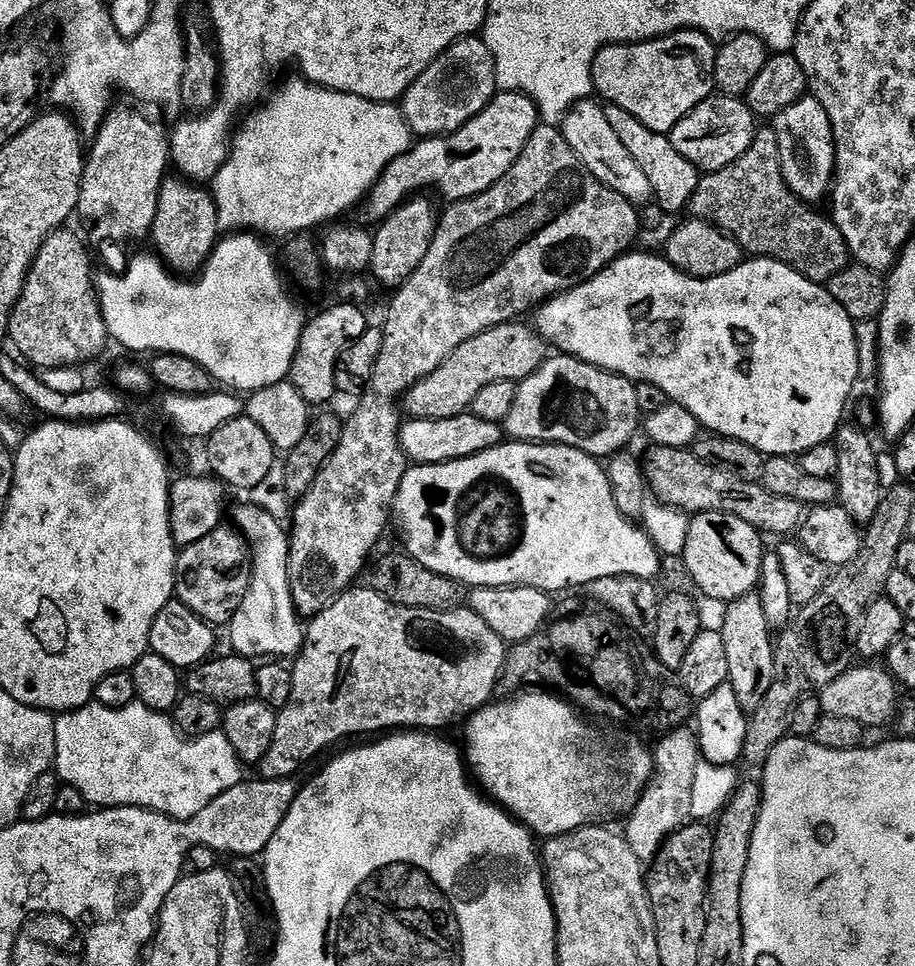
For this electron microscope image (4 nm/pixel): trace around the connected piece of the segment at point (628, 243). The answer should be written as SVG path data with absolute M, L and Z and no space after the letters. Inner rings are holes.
M541 123L534 130L534 134L530 134L530 142L526 142L522 154L518 154L518 162L514 162L514 166L510 166L510 170L506 170L506 174L502 174L502 178L498 178L498 182L494 182L494 186L490 186L490 190L486 190L477 196L471 196L468 200L457 200L449 203L445 212L443 209L436 225L436 233L430 242L430 250L426 250L426 258L422 258L422 266L418 266L418 270L414 270L412 277L401 288L395 289L393 296L396 297L393 298L392 305L388 308L388 321L382 324L384 334L382 354L378 354L378 362L374 362L374 374L370 374L370 382L359 397L359 400L361 400L360 405L356 408L356 413L349 420L347 418L341 430L341 441L338 442L337 449L324 463L317 480L310 486L309 492L300 498L295 505L297 508L296 513L292 516L292 528L290 524L290 539L288 542L288 591L292 597L292 605L296 607L297 613L301 617L311 618L322 611L324 608L320 605L322 596L330 594L330 590L338 590L341 593L347 592L353 587L354 581L352 579L363 570L368 555L375 550L376 543L383 538L384 531L388 528L388 520L390 524L390 517L394 512L400 483L410 467L408 457L400 448L402 412L398 407L398 401L419 380L434 374L434 370L438 370L438 366L442 366L442 362L446 362L446 358L450 354L454 354L454 350L458 350L458 346L462 346L462 342L470 342L470 338L474 338L474 334L482 334L488 328L493 328L495 324L506 324L515 321L517 318L523 317L520 316L523 312L529 311L528 313L531 313L544 301L553 298L553 296L561 295L572 288L577 288L582 282L594 278L604 267L614 263L619 256L623 256L625 252L629 251L635 245L632 243L635 242L636 235L640 236L642 232L639 220L560 220L564 214L568 214L578 204L596 204L598 208L608 208L610 210L610 194L614 193L614 190L610 190L605 184L598 182L598 178L591 176L586 170L586 166L582 166L578 154L574 154L574 150L570 150L570 146L564 135L561 134L559 127ZM514 208L516 208L516 212L512 212L512 220L494 220L494 218L498 218L498 216L502 216L502 214L506 214L506 212L510 212Z

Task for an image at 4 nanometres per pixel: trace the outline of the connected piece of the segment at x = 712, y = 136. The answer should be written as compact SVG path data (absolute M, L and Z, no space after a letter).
M713 94L694 106L694 110L678 122L676 129L670 133L671 151L705 173L717 172L742 158L744 150L752 145L753 133L748 132L748 120L752 119L752 111L743 99Z

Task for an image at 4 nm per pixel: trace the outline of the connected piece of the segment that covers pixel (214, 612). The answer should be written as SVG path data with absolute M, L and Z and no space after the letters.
M221 526L194 546L179 549L176 558L175 599L198 614L206 623L219 626L231 625L232 616L242 606L252 577L252 557L247 540L235 527Z

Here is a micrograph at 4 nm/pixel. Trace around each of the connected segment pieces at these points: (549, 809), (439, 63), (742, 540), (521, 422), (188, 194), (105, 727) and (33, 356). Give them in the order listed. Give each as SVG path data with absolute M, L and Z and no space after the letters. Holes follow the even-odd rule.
M527 691L523 694L514 695L511 699L489 702L485 704L484 707L479 708L477 712L472 713L467 720L463 721L464 744L462 743L462 755L467 767L470 769L471 775L475 777L475 779L476 776L480 779L481 785L479 784L479 787L483 789L495 803L499 804L505 812L511 814L515 819L519 820L529 832L540 838L561 836L567 832L573 832L576 828L586 828L599 825L601 822L608 822L611 816L622 815L621 817L623 817L625 814L631 813L632 809L636 807L636 803L640 801L640 795L644 792L645 788L647 788L648 781L652 779L653 753L649 751L649 749L647 752L636 740L624 740L621 744L615 744L614 741L607 740L598 729L591 728L591 726L587 724L589 721L585 719L568 700L567 702L559 700L558 697L551 696L548 692L526 692Z
M465 36L436 59L436 68L427 68L408 88L412 96L402 97L402 111L404 116L412 116L412 120L416 120L412 131L417 137L432 136L432 128L436 128L436 136L440 136L440 128L457 132L466 126L470 118L480 113L478 106L486 107L489 104L497 91L490 50L484 45L483 39ZM472 92L480 92L480 100L476 100ZM436 100L440 100L440 104L436 104ZM444 112L448 112L448 116L444 116Z
M698 512L688 522L683 560L704 596L723 602L740 600L755 593L760 583L766 551L766 545L760 540L763 540L762 533L734 514Z
M556 354L525 380L519 381L514 406L502 422L509 437L530 444L565 444L597 458L623 452L642 428L636 384L625 376L605 372L576 356Z
M176 174L165 178L160 186L158 214L154 214L150 233L151 243L157 244L157 255L165 265L180 274L197 273L216 247L220 233L218 210L211 191Z
M89 702L73 712L59 713L55 722L55 775L67 787L78 790L85 805L97 809L145 808L175 820L189 820L198 814L198 810L206 810L206 806L210 806L218 794L230 790L242 780L240 759L234 754L234 746L230 746L223 731L196 739L185 738L177 731L171 715L150 710L139 702L124 708L107 708Z
M57 229L43 243L42 250L36 255L28 272L23 292L8 323L9 342L14 344L29 365L37 369L83 365L82 362L98 357L110 342L108 327L96 297L94 271L90 268L90 260L81 240L69 230Z

